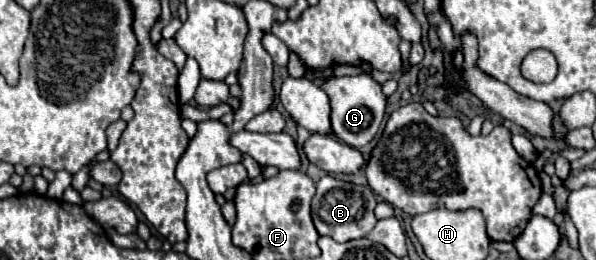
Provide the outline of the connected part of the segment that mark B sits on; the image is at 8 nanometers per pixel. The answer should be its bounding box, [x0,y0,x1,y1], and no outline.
[313,174,377,242]

